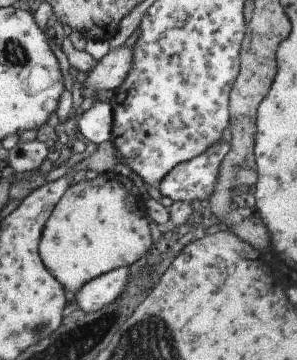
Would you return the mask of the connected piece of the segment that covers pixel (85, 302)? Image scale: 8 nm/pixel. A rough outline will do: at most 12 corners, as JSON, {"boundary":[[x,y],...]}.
{"boundary":[[128,267],[110,270],[86,282],[74,294],[85,312],[119,298]]}

